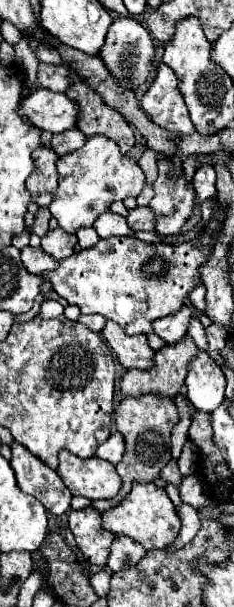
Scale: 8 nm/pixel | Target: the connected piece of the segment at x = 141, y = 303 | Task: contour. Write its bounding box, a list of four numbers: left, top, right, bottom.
[40,237,214,335]

